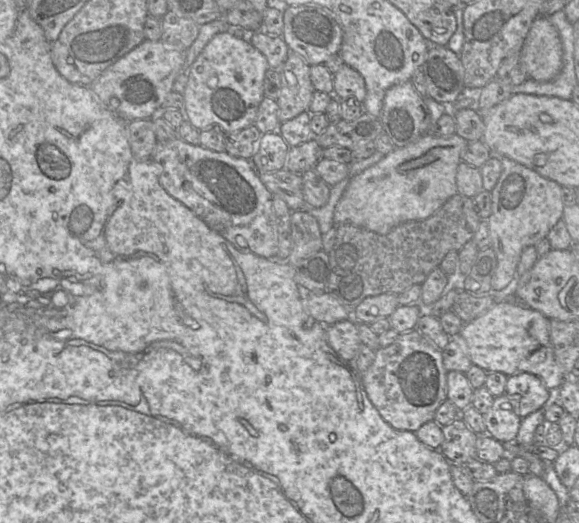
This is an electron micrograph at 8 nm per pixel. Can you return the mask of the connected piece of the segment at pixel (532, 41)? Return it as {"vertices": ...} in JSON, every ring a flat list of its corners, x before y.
{"vertices":[[538,16,532,23,520,51,519,64,528,78,546,82,563,67,563,47,557,29,548,17]]}

